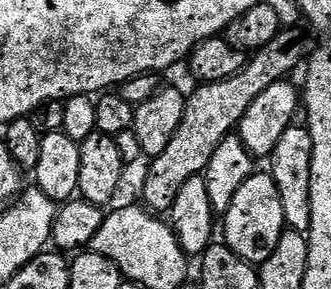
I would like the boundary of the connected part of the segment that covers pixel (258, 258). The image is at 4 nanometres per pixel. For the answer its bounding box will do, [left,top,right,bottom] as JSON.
[221,171,287,267]

